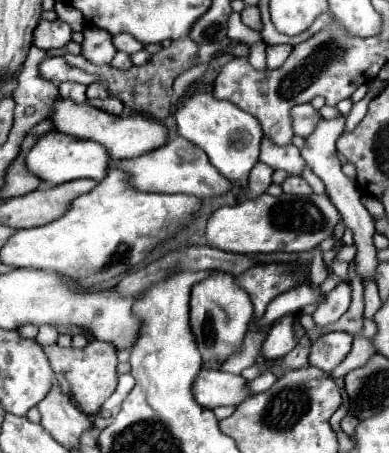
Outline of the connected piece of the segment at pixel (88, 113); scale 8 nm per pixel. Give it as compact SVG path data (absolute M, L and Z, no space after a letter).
M58 98L56 104L52 106L50 122L54 124L54 130L66 136L74 136L80 140L92 140L98 142L100 146L106 148L110 158L122 160L122 158L134 158L144 152L150 152L152 148L158 148L166 144L166 134L168 130L162 126L162 122L144 118L142 114L130 114L130 116L112 116L104 110L96 110L88 102L76 104L74 100L68 98Z

